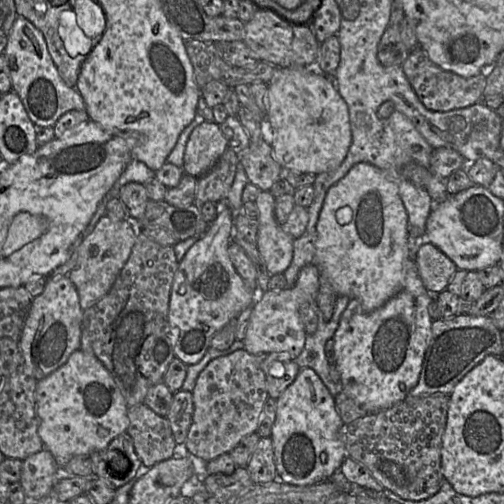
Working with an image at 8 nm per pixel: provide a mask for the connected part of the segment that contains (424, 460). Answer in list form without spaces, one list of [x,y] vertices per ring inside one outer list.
[[[434,393],[406,397],[389,409],[367,414],[347,424],[346,455],[367,467],[384,488],[405,500],[420,501],[432,497],[444,480],[441,472],[441,446],[449,396]]]

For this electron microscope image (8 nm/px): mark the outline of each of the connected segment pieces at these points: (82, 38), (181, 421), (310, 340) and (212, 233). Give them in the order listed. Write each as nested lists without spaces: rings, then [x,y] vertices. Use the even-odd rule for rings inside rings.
[[[64,10],[59,15],[58,33],[70,57],[88,55],[93,48],[93,39],[79,27],[76,13]]]
[[[180,389],[174,393],[167,419],[177,444],[185,443],[192,423],[194,403],[192,391]]]
[[[345,295],[337,297],[333,314],[329,321],[324,319],[321,310],[318,310],[317,307],[317,329],[313,334],[307,334],[305,346],[300,355],[295,359],[300,368],[312,368],[333,397],[341,391],[341,384],[335,384],[330,378],[325,344],[330,338],[333,338],[349,299]]]
[[[225,199],[217,202],[216,208],[215,220],[179,262],[170,294],[168,321],[174,354],[186,365],[199,362],[210,348],[214,335],[256,301],[256,292],[248,289],[229,258],[232,212]],[[180,286],[185,286],[185,294],[179,293]]]

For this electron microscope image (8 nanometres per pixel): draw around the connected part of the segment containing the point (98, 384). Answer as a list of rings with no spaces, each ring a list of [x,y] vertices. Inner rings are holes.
[[[80,348],[62,366],[37,381],[35,401],[38,434],[60,469],[76,455],[106,448],[129,427],[129,407],[110,372],[95,355]]]

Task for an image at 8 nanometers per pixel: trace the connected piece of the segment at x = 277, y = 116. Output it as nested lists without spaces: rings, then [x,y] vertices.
[[[276,67],[267,84],[267,113],[263,138],[271,145],[273,156],[284,171],[314,175],[335,170],[344,160],[351,145],[349,109],[338,92],[332,76],[313,67]]]

